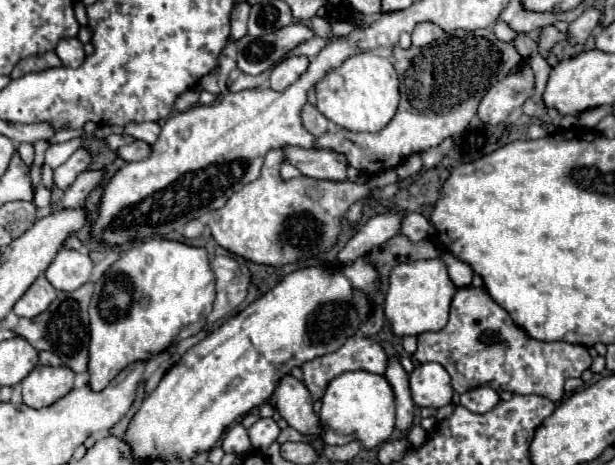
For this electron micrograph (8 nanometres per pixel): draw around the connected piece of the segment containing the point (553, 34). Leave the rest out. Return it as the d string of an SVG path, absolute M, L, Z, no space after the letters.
M546 26L542 28L542 36L540 36L540 42L538 42L538 52L542 58L548 58L550 56L550 50L560 42L564 40L564 34L556 28L556 26Z

